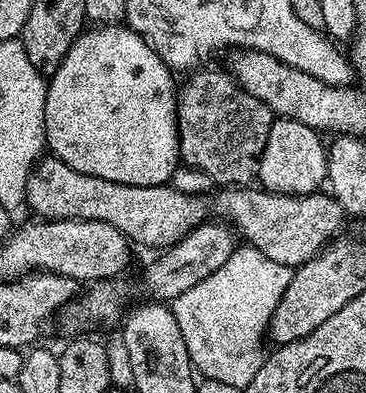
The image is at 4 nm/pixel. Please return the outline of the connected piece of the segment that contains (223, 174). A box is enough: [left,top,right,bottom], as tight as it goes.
[178,70,275,188]

